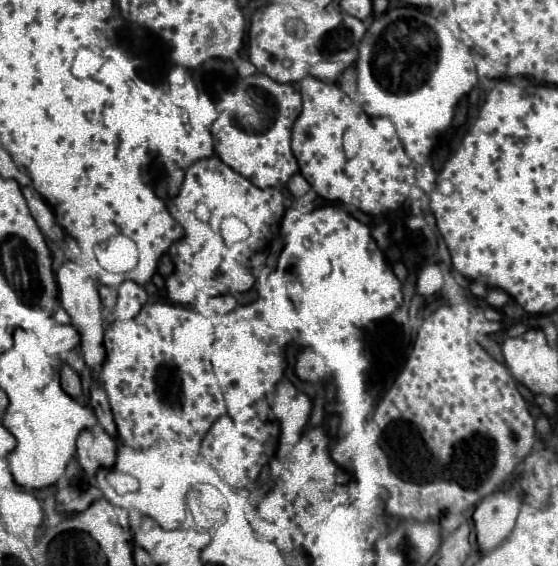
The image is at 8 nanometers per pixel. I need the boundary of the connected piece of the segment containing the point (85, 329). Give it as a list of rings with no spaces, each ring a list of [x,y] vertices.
[[[73,261],[63,263],[59,267],[59,271],[57,271],[57,283],[59,283],[59,299],[61,299],[61,305],[69,313],[69,317],[73,321],[73,327],[81,335],[81,353],[85,357],[85,363],[87,363],[87,367],[93,373],[99,373],[101,367],[103,367],[103,361],[105,361],[105,345],[103,345],[105,325],[103,325],[103,307],[101,307],[97,285]]]

